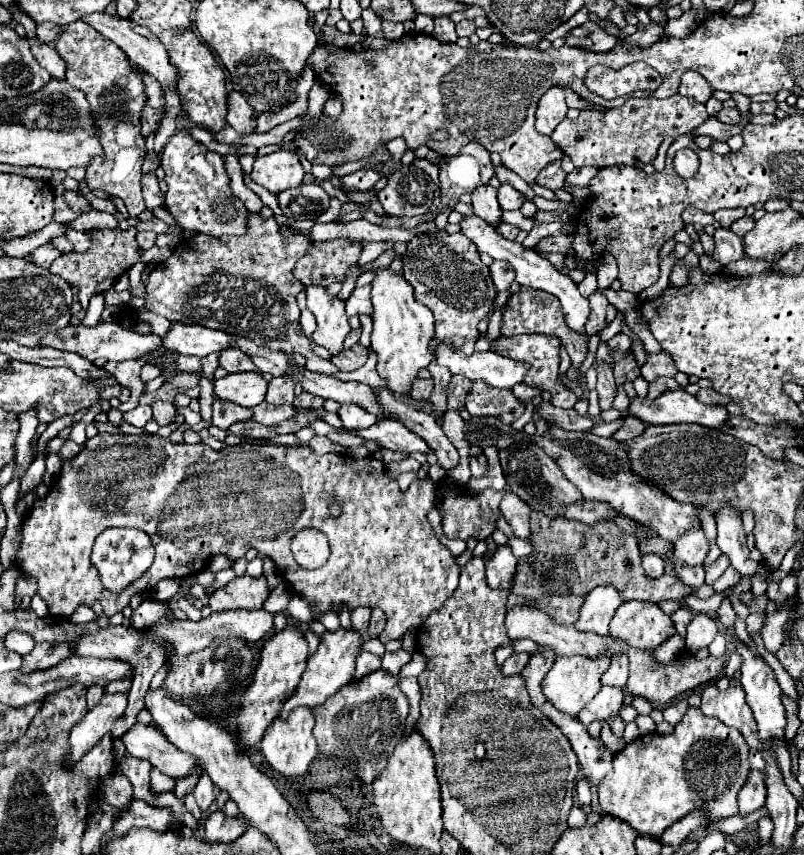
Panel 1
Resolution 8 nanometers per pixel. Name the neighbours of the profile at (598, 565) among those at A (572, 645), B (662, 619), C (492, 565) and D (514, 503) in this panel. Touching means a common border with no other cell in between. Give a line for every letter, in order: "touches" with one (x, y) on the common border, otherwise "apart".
A: touches (540, 611)
B: touches (641, 601)
C: touches (513, 573)
D: touches (529, 524)

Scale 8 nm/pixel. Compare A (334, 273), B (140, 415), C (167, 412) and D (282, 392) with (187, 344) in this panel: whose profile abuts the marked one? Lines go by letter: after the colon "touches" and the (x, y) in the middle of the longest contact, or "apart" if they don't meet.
A: apart
B: apart
C: apart
D: apart

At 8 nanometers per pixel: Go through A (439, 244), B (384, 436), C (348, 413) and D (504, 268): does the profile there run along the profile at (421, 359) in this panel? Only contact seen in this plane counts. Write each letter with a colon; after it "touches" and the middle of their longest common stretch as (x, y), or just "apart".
A: touches (420, 302)
B: apart
C: apart
D: apart

